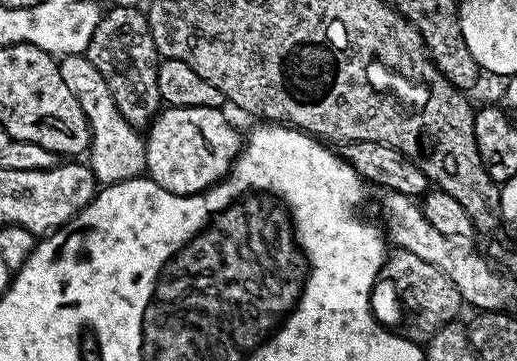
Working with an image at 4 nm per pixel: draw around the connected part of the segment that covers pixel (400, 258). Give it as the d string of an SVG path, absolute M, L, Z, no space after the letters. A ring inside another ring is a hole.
M397 248L392 251L391 257L386 261L385 267L381 270L381 276L377 279L377 283L373 286L373 294L369 298L369 306L373 309L374 316L377 321L385 324L389 318L389 290L393 294L397 294L397 302L413 317L413 322L417 326L422 326L426 332L434 332L441 326L447 325L458 317L457 313L463 309L461 293L459 288L455 288L455 284L448 276L439 268L435 268L435 264L427 264L427 260L419 260L419 256L415 256L411 252Z

